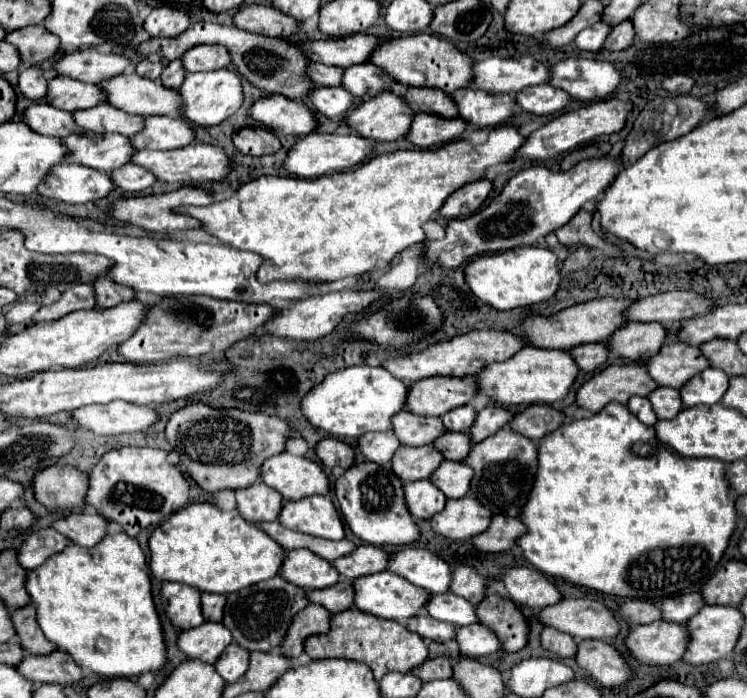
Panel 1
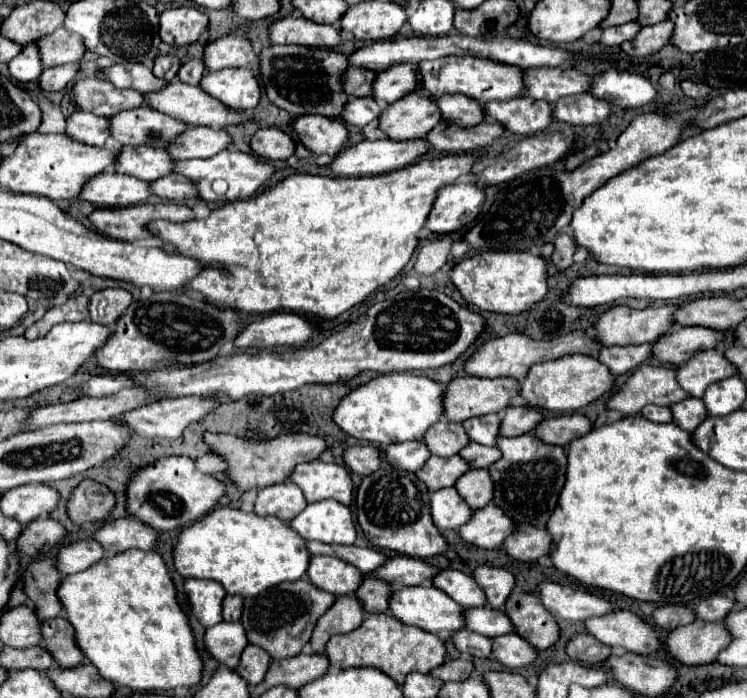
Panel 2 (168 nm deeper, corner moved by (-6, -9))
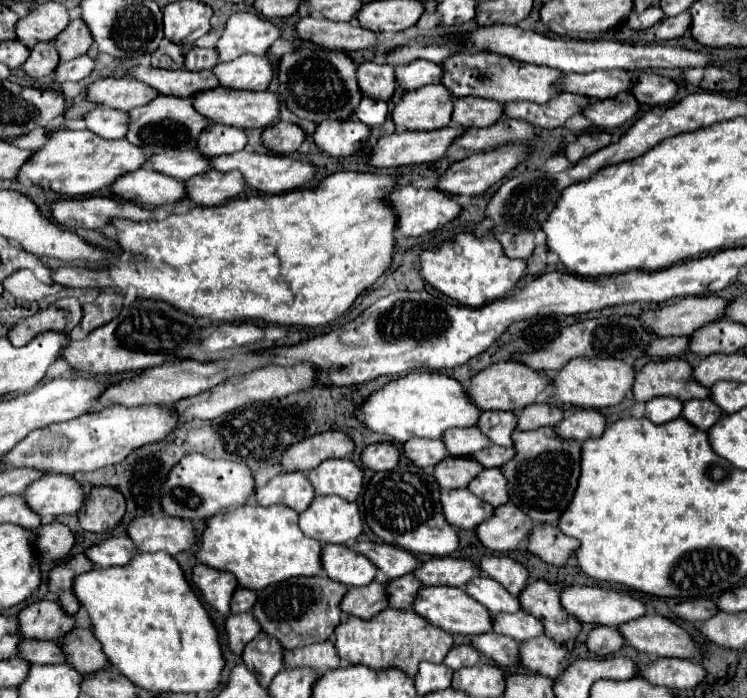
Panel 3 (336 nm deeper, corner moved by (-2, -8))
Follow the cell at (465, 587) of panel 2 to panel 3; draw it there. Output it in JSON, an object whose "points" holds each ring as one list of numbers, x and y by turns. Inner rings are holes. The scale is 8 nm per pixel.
{"points":[[480,576,470,580,464,590,476,598,480,604,484,604,490,612,520,612,520,600,518,596,512,596,504,586,500,586,496,580,488,576]]}

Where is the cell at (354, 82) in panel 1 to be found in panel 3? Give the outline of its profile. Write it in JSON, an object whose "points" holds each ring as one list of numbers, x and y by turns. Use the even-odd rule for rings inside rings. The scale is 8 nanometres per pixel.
{"points":[[416,60,408,66,396,68,396,80,406,90,416,90,426,84,438,84,444,76,442,64,434,64,428,60]]}

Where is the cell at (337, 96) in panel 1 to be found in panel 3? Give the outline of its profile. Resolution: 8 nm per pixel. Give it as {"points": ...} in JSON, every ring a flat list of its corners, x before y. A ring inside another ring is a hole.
{"points":[[364,98,356,110,358,120,362,120,368,126,380,126,384,124,386,116,388,116,388,102,382,100,372,100,372,98]]}

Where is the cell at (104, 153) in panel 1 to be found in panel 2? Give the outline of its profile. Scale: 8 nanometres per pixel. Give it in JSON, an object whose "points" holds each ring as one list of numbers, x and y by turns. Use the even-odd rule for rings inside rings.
{"points":[[128,145,120,147,114,171,140,177,142,181,154,181,156,177,168,175,172,169,172,159,164,149,148,149,148,145,140,145,140,149,128,149]]}

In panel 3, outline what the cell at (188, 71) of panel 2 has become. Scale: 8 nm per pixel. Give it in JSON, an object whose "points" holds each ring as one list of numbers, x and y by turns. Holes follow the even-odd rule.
{"points":[[192,46,192,50,186,54,186,68,192,72,200,72,200,70,212,70,218,64,218,56,216,56,216,48,200,48,200,46]]}

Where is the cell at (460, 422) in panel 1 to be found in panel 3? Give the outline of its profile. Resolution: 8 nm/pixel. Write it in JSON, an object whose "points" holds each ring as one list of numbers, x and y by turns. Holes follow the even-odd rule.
{"points":[[482,412,478,428,498,446,512,446,512,432,516,430,514,412]]}

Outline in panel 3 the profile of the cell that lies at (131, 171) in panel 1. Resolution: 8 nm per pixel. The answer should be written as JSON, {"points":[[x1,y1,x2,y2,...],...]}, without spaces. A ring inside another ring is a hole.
{"points":[[216,170,192,176,190,180,186,180,186,188,188,198,204,206,222,204,248,190,244,188,244,180,240,180,240,172,216,172]]}

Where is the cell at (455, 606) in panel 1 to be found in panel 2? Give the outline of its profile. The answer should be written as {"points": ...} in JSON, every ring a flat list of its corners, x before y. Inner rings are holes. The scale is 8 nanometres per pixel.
{"points":[[468,607,464,611,464,623,466,629,472,629,474,633,484,633,484,637,498,637,514,631,514,625,502,611,488,607]]}

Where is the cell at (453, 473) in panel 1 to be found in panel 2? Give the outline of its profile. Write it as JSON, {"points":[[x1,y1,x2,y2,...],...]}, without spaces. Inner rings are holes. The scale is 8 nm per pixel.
{"points":[[470,469,464,477,460,477,460,481,456,481,454,487,470,509,480,509,492,499,492,479,486,469]]}

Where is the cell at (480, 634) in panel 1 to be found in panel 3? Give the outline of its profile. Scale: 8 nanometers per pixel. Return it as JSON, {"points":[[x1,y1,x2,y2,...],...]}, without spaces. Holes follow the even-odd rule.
{"points":[[538,636,534,640,526,640,520,646,520,660,534,672,556,678,570,664,568,650,564,644,554,642,548,636]]}

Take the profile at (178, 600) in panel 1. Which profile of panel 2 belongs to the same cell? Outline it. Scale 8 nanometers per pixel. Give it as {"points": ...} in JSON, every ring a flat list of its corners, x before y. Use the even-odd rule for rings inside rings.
{"points":[[186,579,184,591,188,595,190,613,200,621,204,629,222,621,222,599,226,593,220,583,204,579]]}

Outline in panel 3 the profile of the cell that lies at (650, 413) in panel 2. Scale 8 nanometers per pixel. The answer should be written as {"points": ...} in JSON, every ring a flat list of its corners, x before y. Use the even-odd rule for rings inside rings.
{"points":[[658,396,658,398,652,398,650,402,646,402,646,414,644,416,656,424,666,424,666,422,680,416,682,406,684,406,682,400,676,400,670,396]]}

